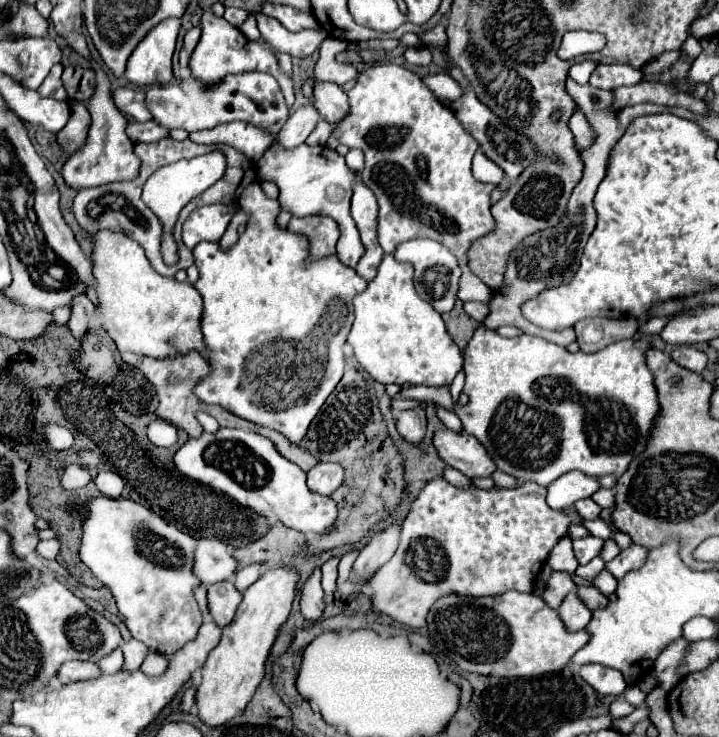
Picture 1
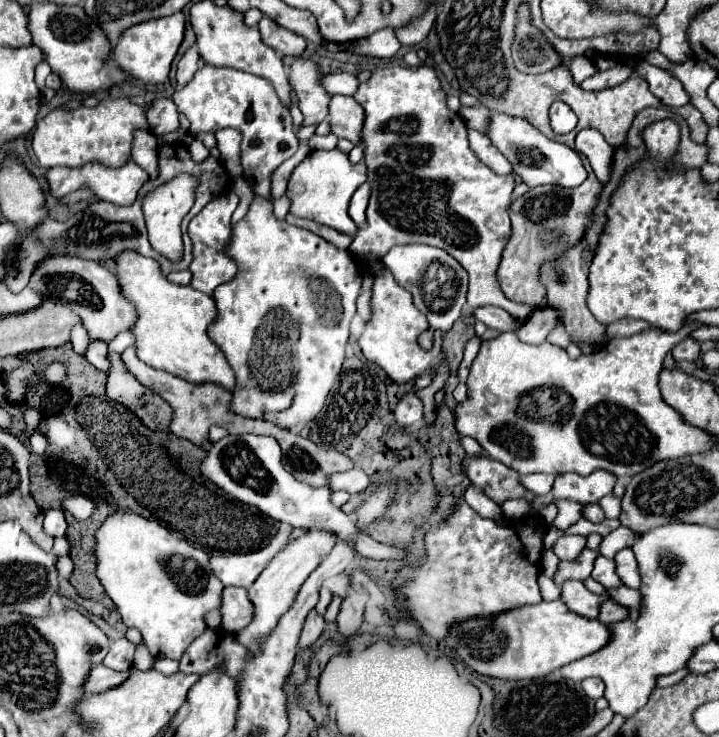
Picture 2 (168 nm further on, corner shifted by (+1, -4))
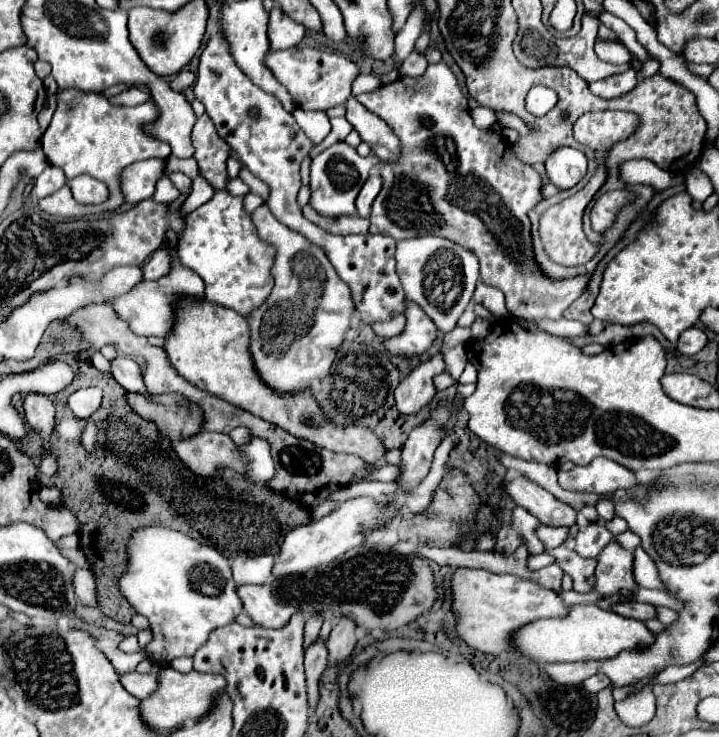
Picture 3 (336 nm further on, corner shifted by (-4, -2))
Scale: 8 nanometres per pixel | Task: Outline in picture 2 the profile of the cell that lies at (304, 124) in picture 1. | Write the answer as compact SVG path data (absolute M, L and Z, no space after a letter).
M297 57L289 67L289 79L299 95L299 109L305 115L305 125L319 125L325 121L329 113L329 95L321 87L321 71L319 67L309 61Z

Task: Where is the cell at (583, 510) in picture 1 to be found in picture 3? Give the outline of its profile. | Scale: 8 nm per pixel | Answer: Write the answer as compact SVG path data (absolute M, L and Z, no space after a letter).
M600 499L596 503L596 511L602 521L612 521L614 519L614 501L612 499Z

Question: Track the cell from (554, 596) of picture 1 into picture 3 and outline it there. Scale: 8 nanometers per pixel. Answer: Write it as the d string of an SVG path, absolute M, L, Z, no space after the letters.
M596 521L578 531L578 535L574 537L574 549L582 557L598 557L600 549L604 549L608 541L612 541L612 533L606 529L604 521Z

